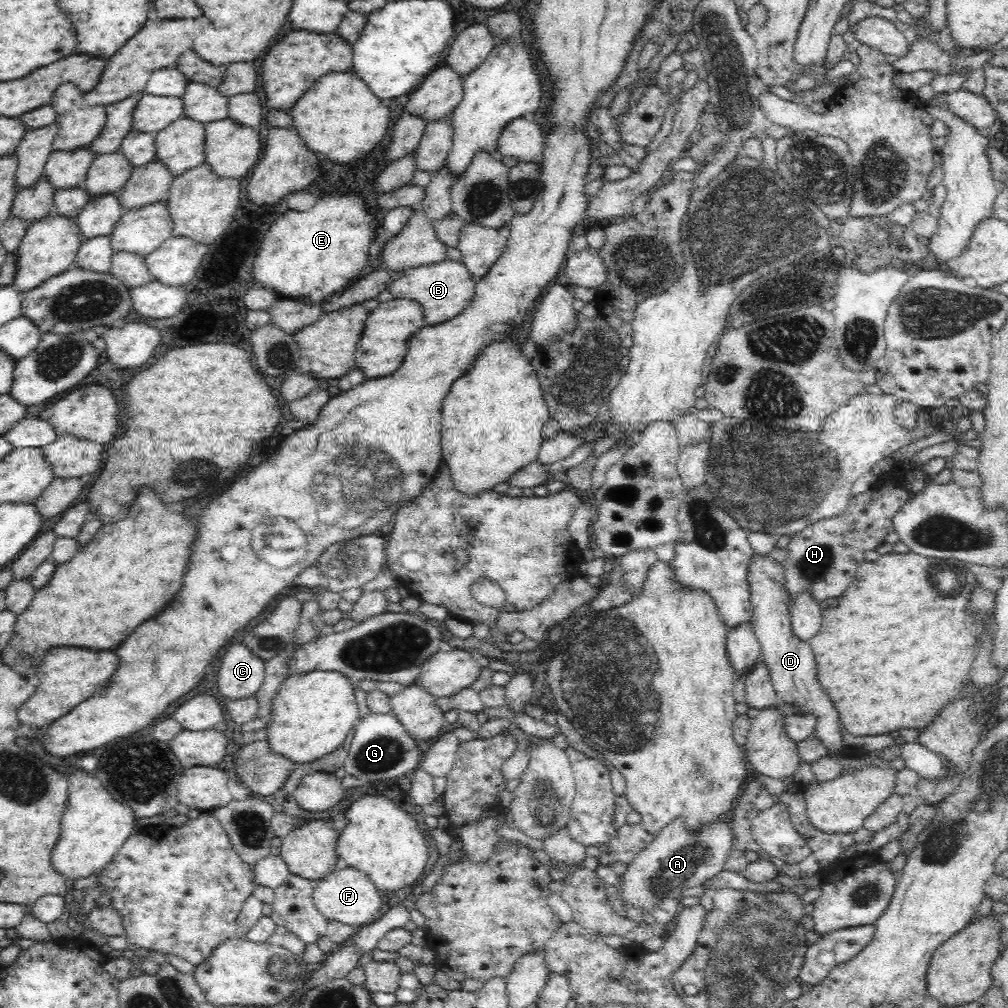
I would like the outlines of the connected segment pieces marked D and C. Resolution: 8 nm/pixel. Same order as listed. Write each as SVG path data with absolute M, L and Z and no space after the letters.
M753 551L747 566L747 581L750 591L751 627L760 643L760 660L768 669L778 701L793 703L800 707L799 715L814 714L818 718L816 733L831 753L841 755L845 747L838 727L839 714L836 714L830 700L820 692L816 680L816 662L808 642L793 633L791 625L790 591L784 587L784 565L770 555Z
M234 644L222 658L218 675L220 694L230 700L255 695L265 678L264 672L263 658L244 644Z

